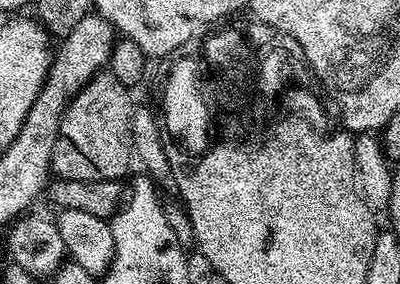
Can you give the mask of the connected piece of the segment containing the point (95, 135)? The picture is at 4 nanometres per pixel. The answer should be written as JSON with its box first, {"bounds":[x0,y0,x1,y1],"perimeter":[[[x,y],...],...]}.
{"bounds":[51,73,135,183],"perimeter":[[[108,73],[94,75],[92,81],[74,95],[71,102],[65,106],[55,137],[51,167],[60,178],[90,183],[104,179],[121,181],[130,174],[129,159],[131,163],[133,146],[131,121],[135,102],[133,103],[129,95],[132,95],[130,88]]]}

